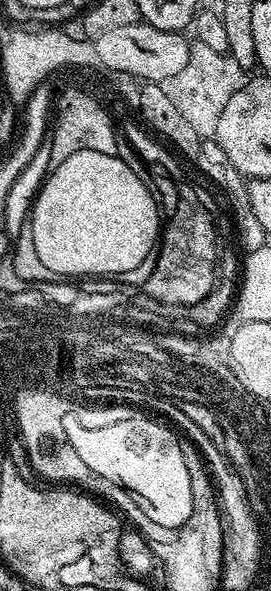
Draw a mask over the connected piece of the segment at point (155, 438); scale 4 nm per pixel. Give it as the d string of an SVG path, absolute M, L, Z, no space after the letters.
M65 416L64 430L73 450L89 470L121 483L128 493L137 495L136 503L147 518L164 526L183 528L192 509L192 489L189 470L185 470L185 458L181 458L181 446L177 446L175 433L158 419L146 420L143 416L127 416L100 428L90 428L76 416Z

